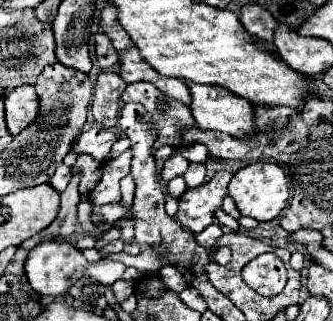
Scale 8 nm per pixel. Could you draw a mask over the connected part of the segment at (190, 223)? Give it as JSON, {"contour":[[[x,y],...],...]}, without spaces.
{"contour":[[[221,171],[221,181],[209,181],[195,189],[187,189],[179,197],[179,211],[175,215],[179,225],[191,233],[201,233],[207,225],[215,223],[215,211],[227,195],[229,181],[231,173]]]}

